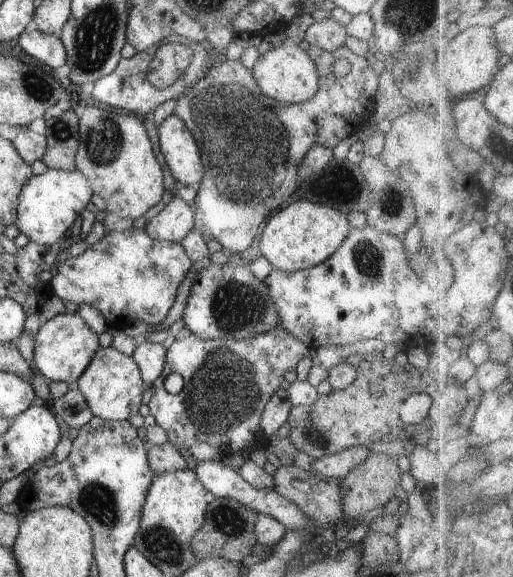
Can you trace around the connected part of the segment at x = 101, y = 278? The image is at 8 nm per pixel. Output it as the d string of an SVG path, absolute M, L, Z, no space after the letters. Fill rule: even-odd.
M130 228L122 232L107 230L100 241L88 246L82 255L70 256L58 264L58 273L49 281L48 293L60 297L66 303L94 305L106 321L122 321L125 326L135 321L146 321L158 325L164 321L170 307L174 305L176 289L185 278L193 261L186 255L180 242L156 241L144 230Z

